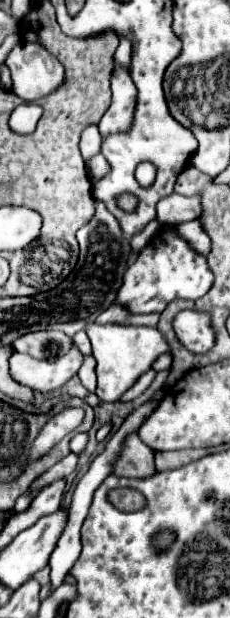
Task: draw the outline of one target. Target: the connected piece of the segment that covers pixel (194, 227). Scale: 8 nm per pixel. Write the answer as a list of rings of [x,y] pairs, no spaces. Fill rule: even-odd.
[[[199,220],[184,222],[173,225],[173,229],[183,235],[183,239],[187,239],[187,243],[197,251],[197,253],[206,256],[211,250],[211,240],[205,233]]]

